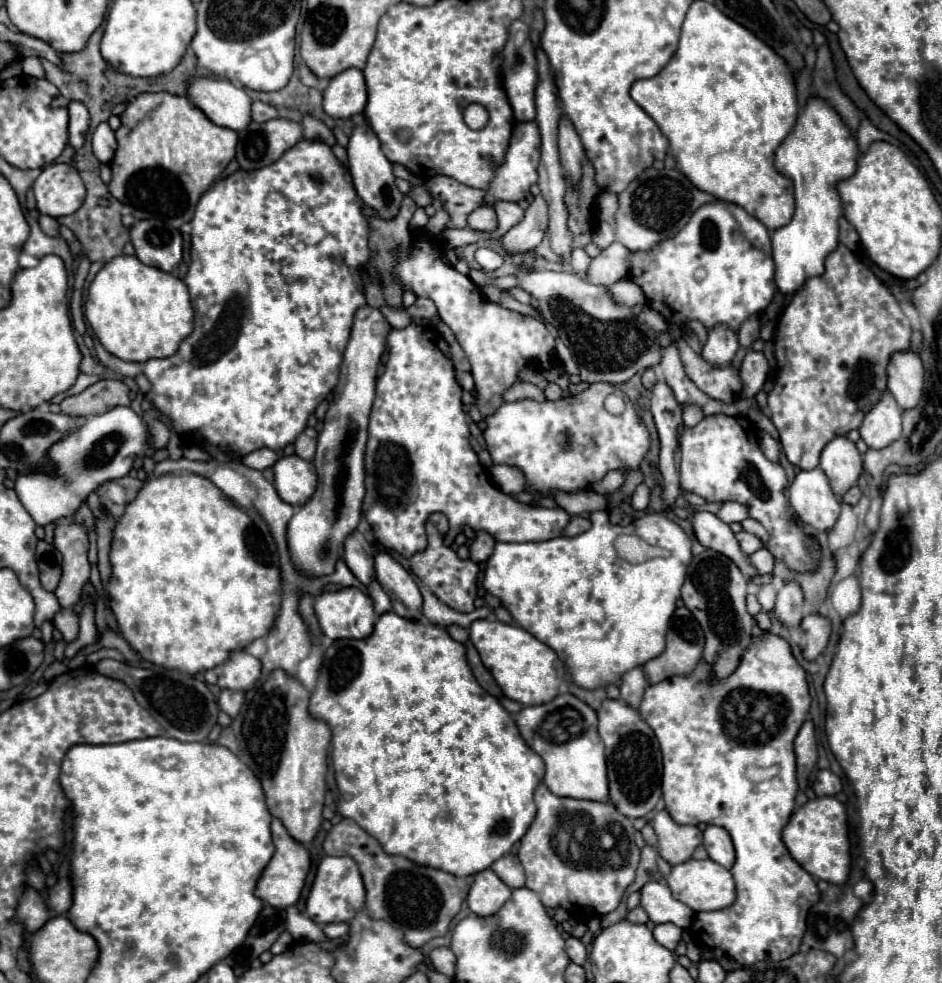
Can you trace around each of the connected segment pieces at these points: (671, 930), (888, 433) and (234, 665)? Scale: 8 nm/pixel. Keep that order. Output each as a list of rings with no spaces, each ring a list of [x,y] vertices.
[[[658,924],[654,928],[654,940],[672,952],[676,950],[676,946],[680,942],[680,934],[682,934],[682,930],[674,924]]]
[[[884,392],[882,400],[864,416],[860,436],[868,448],[886,448],[902,436],[902,410],[890,392]]]
[[[234,652],[220,668],[218,686],[246,692],[254,688],[256,680],[260,678],[260,670],[262,664],[256,656],[250,656],[248,652]]]

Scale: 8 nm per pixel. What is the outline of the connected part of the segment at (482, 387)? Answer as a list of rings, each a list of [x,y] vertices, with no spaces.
[[[418,234],[418,238],[414,238],[412,242],[410,256],[404,252],[398,254],[400,264],[394,268],[398,282],[404,286],[404,290],[414,290],[416,296],[430,298],[438,308],[440,320],[450,326],[458,344],[462,346],[472,366],[470,372],[476,386],[476,406],[484,418],[492,416],[504,404],[502,394],[516,382],[520,382],[518,372],[524,366],[528,366],[530,362],[538,364],[542,370],[556,366],[556,362],[552,360],[556,342],[544,322],[534,316],[506,310],[482,298],[478,286],[468,276],[444,264],[442,248],[436,248],[436,242],[430,236]]]

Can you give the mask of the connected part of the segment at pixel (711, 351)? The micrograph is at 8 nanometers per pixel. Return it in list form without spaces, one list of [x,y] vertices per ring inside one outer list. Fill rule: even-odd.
[[[716,326],[708,332],[708,342],[702,350],[702,356],[712,366],[730,366],[738,350],[738,336],[726,326]]]

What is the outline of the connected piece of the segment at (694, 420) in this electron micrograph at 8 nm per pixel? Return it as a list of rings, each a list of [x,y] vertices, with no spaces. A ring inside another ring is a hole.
[[[686,404],[682,406],[682,418],[684,418],[684,426],[696,426],[704,418],[704,414],[702,414],[702,408],[698,408],[696,404],[694,406]]]

